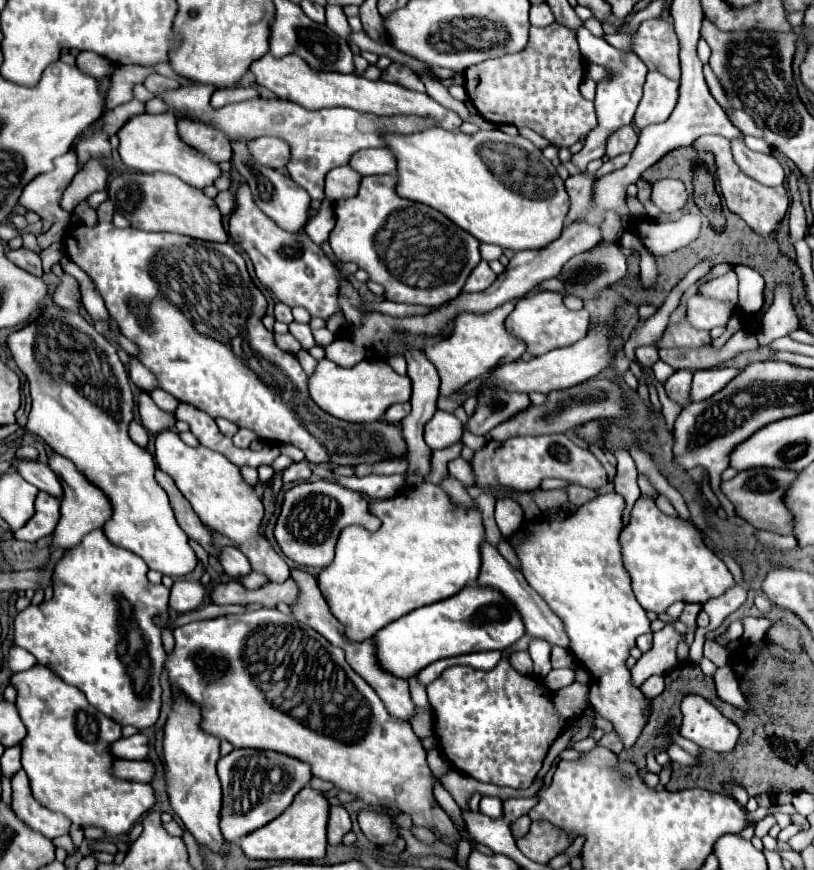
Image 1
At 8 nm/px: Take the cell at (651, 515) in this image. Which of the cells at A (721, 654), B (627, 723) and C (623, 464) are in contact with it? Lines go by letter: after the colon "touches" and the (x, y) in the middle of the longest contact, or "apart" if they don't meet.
A: apart
B: touches (628, 572)
C: touches (630, 512)

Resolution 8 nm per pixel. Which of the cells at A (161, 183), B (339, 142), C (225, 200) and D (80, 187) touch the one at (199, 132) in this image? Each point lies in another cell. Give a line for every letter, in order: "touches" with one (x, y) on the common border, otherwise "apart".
A: apart
B: touches (209, 125)
C: apart
D: apart

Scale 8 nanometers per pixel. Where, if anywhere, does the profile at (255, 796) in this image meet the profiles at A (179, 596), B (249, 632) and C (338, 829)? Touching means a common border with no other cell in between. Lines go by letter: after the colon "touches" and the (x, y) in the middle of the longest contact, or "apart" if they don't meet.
A: apart
B: touches (281, 753)
C: apart

